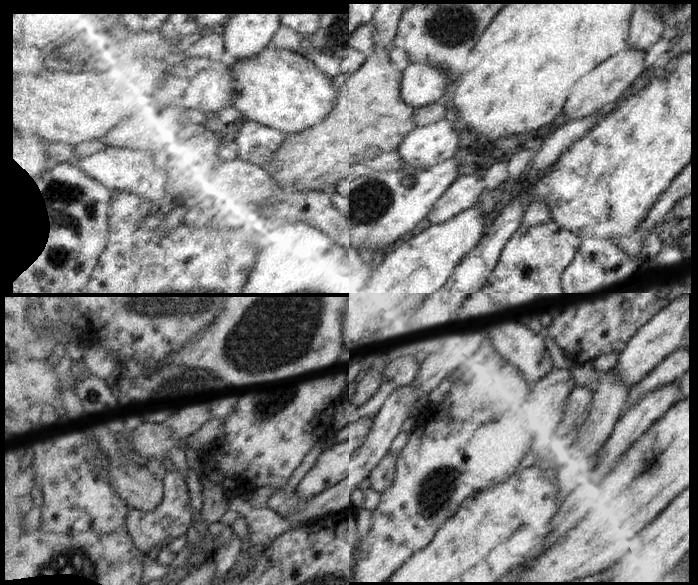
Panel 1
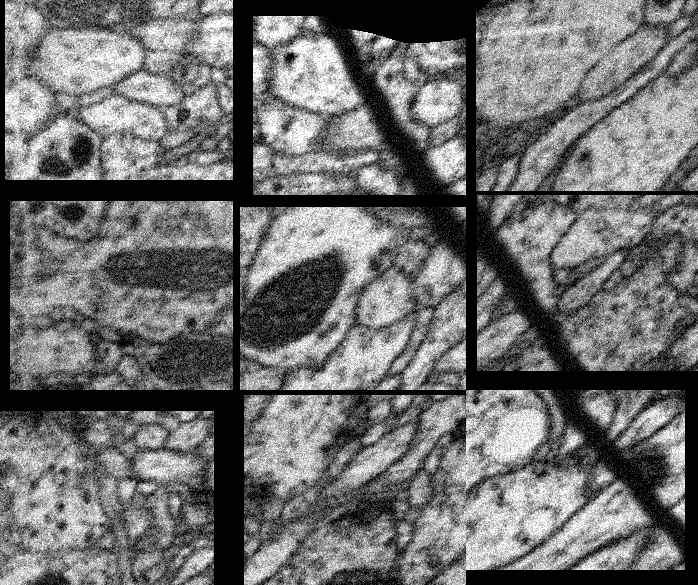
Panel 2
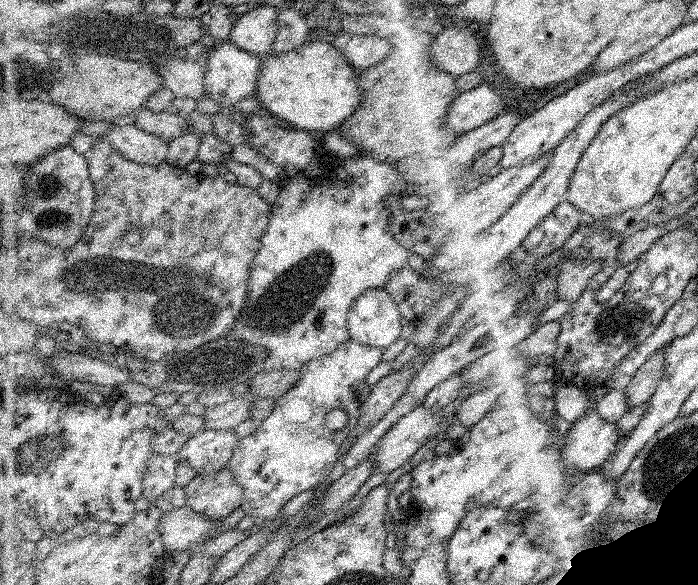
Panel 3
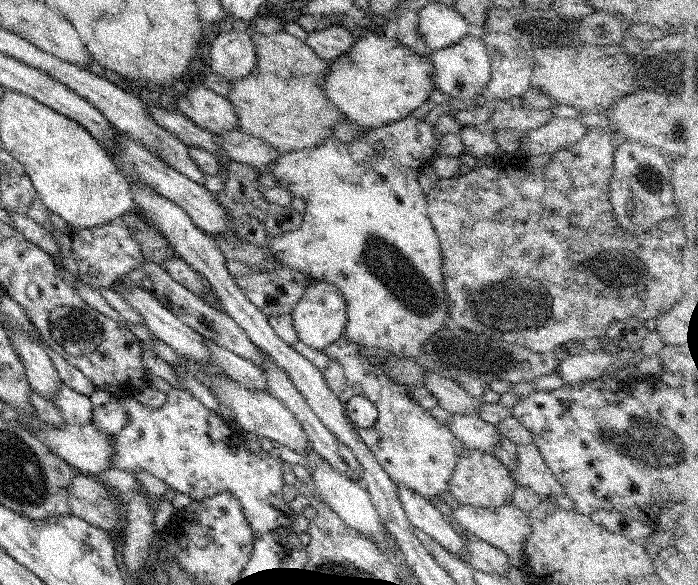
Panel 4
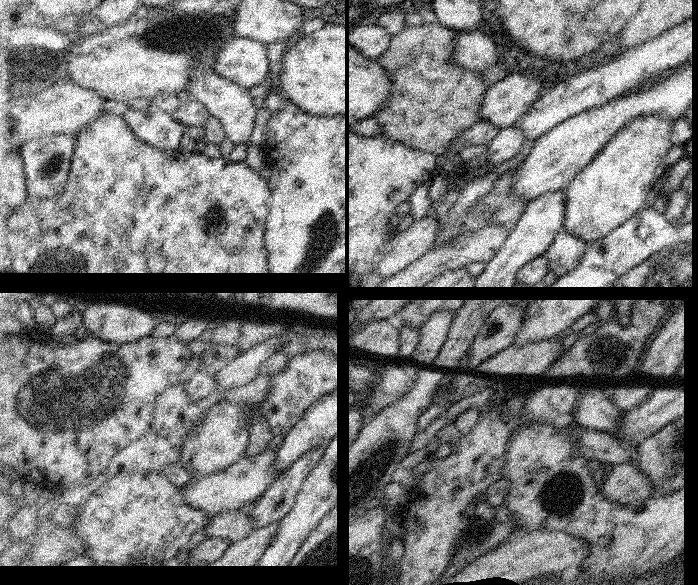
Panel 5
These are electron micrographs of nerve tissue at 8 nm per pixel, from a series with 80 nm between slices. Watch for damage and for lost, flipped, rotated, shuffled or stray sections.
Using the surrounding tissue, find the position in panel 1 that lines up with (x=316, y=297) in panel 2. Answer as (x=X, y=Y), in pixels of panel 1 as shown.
(x=309, y=317)

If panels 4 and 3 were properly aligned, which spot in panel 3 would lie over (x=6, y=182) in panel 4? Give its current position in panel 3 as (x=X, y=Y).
(x=689, y=175)

